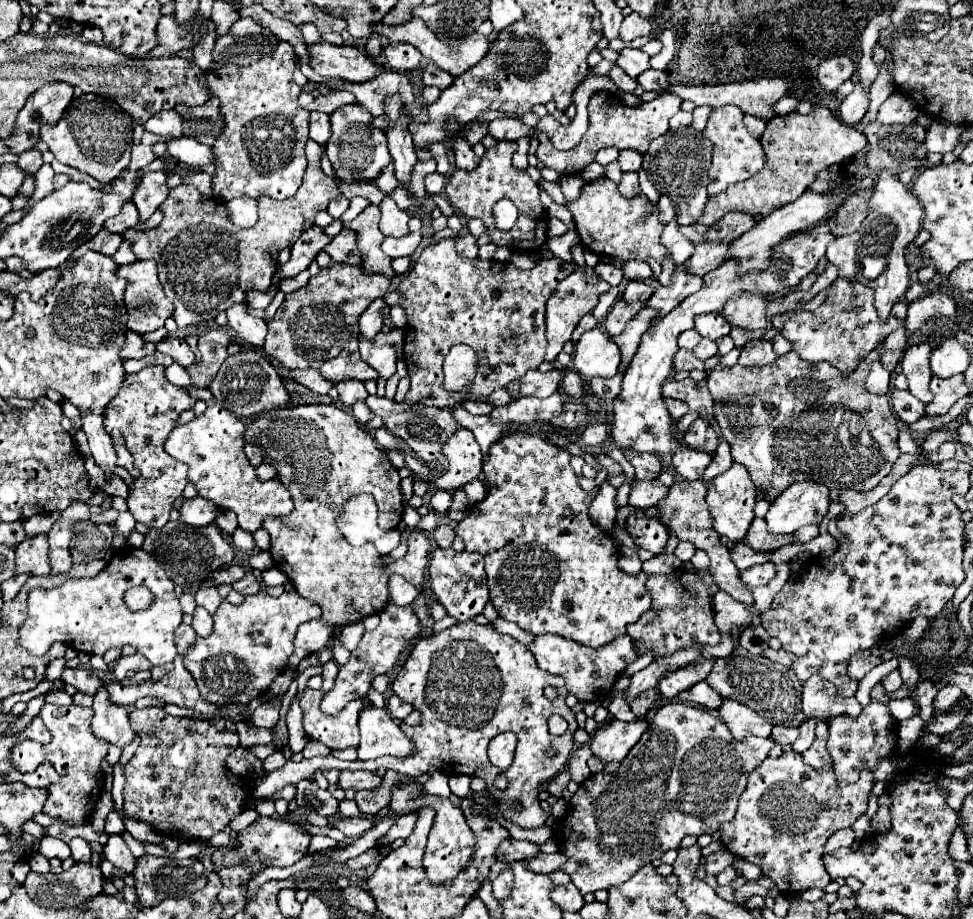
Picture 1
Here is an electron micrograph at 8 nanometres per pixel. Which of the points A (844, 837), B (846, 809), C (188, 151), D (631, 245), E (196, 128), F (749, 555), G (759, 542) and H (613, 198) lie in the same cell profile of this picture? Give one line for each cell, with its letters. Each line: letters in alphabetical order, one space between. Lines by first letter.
A
B
C
D H
E
F
G

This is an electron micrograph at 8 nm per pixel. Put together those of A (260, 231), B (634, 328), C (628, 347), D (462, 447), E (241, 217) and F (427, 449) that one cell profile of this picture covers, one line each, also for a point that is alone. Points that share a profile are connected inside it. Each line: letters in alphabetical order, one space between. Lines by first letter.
A
B C
D
E
F

